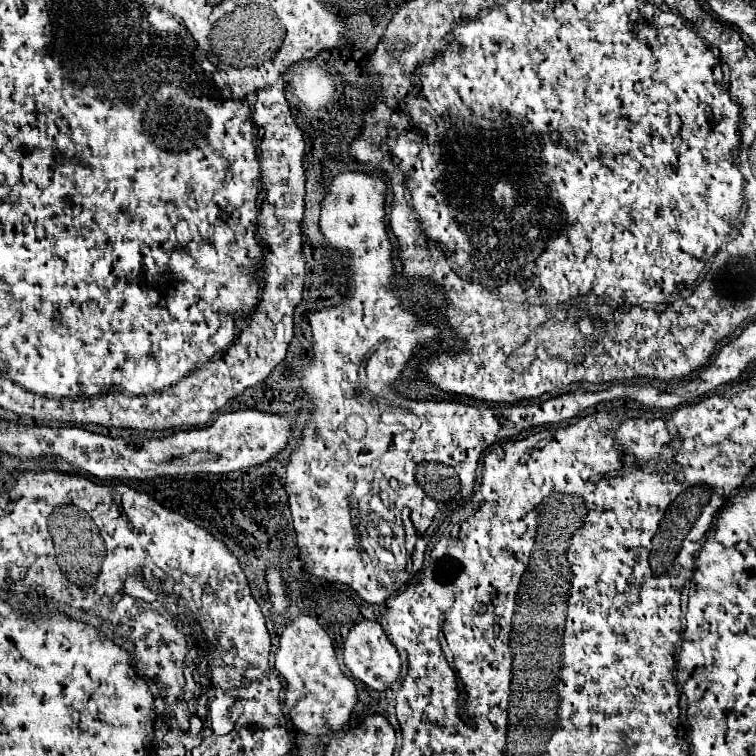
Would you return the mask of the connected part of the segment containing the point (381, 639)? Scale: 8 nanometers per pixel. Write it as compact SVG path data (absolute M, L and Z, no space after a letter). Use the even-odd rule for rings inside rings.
M377 622L355 624L343 644L343 660L351 672L401 672L397 648Z

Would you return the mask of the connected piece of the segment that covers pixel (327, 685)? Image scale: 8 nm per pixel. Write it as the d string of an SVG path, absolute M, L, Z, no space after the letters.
M299 614L283 630L275 654L275 668L285 678L285 706L297 730L321 736L343 728L357 702L357 686L353 678L343 674L329 634L313 616Z

